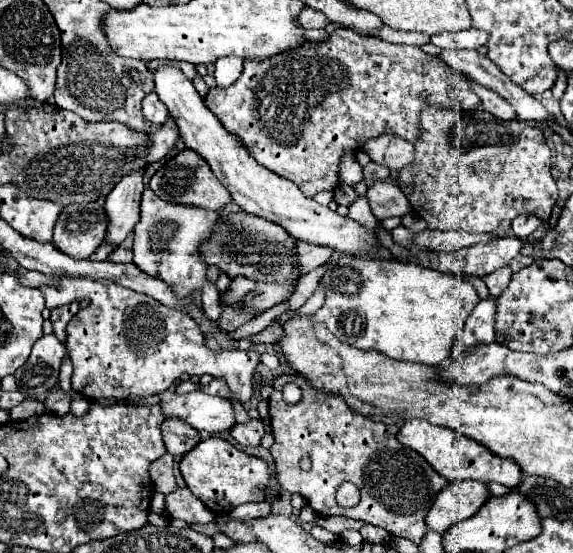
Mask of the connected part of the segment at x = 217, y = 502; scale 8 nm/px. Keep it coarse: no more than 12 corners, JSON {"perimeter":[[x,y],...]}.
{"perimeter":[[222,437],[182,457],[192,495],[216,515],[264,501],[270,467]]}

